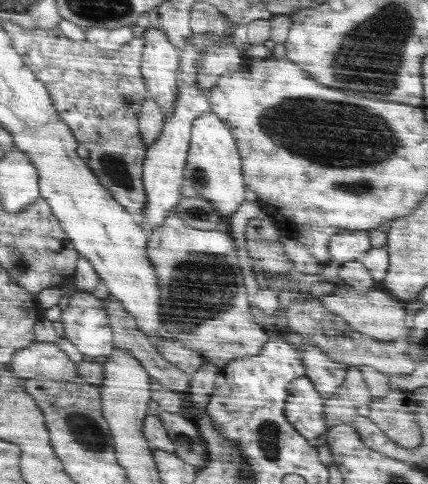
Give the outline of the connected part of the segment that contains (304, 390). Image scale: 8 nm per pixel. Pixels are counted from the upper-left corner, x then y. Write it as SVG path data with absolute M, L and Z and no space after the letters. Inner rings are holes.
M306 377L297 378L293 386L293 398L289 398L289 406L284 406L285 414L289 414L289 422L305 438L316 440L328 430L325 427L323 413L323 396L316 390L315 384Z

